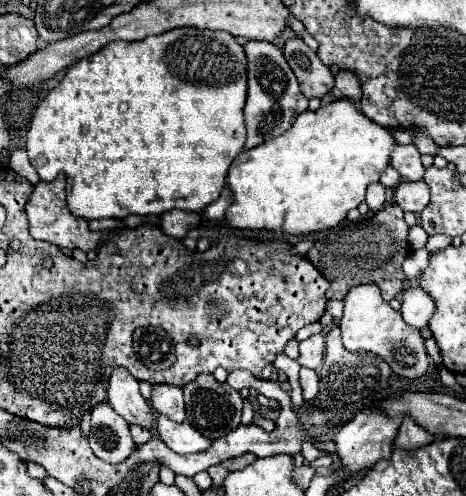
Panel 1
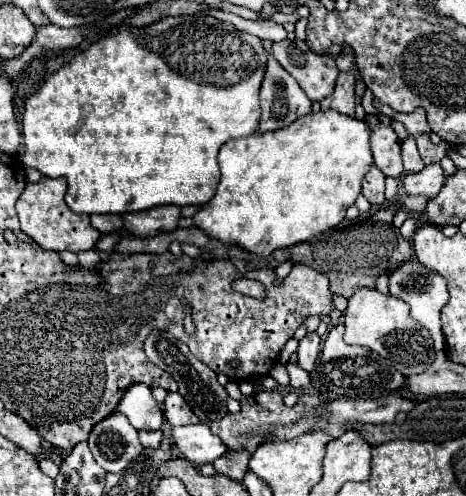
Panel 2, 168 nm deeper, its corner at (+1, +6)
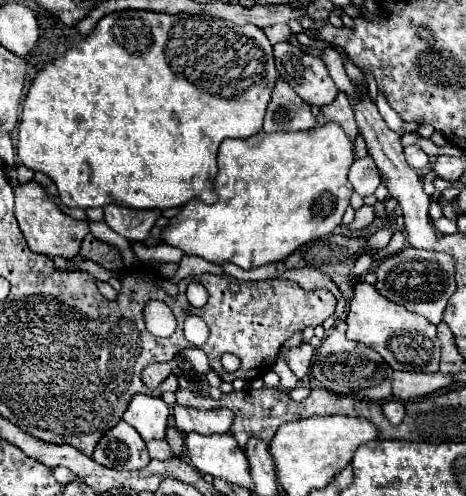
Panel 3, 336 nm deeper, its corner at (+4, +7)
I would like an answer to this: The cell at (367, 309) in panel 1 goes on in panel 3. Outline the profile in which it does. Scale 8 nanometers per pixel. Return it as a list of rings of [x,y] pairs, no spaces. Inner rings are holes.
[[[359,281],[355,285],[355,295],[347,309],[347,337],[373,347],[395,371],[417,371],[417,373],[437,373],[441,361],[441,341],[437,329],[421,315],[407,311],[377,293],[369,283]]]

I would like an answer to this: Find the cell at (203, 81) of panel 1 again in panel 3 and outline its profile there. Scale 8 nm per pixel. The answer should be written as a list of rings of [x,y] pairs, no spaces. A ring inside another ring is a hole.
[[[133,9],[115,11],[105,15],[97,23],[93,33],[89,33],[81,43],[77,43],[65,55],[53,59],[43,71],[37,73],[27,93],[27,99],[23,101],[19,137],[17,137],[17,157],[25,167],[45,173],[57,185],[59,199],[67,207],[89,209],[89,207],[105,207],[115,201],[133,209],[169,209],[169,207],[181,207],[193,197],[199,197],[205,203],[215,203],[217,195],[213,193],[213,177],[217,175],[217,149],[225,137],[249,139],[251,135],[257,135],[261,131],[265,109],[275,81],[277,81],[277,69],[273,61],[273,45],[257,25],[233,25],[231,21],[225,19],[189,15],[189,13],[165,15],[165,13],[133,11]]]

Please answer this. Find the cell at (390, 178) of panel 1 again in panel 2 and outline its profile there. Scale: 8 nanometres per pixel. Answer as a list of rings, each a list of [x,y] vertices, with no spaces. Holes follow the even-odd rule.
[[[384,124],[372,128],[372,138],[370,138],[372,154],[374,154],[374,164],[392,178],[400,178],[404,174],[402,168],[402,158],[400,158],[400,140],[396,132]]]

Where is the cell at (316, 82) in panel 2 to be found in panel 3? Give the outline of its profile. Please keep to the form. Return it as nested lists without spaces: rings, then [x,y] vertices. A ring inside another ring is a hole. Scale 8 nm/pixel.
[[[291,43],[275,45],[275,65],[279,77],[309,105],[329,105],[335,101],[339,89],[327,73],[319,57],[313,57]]]

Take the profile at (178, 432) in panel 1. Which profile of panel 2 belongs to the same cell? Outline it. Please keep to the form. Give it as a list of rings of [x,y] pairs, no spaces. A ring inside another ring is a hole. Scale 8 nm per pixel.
[[[192,424],[192,426],[174,426],[172,428],[172,442],[180,450],[180,454],[194,462],[196,466],[202,466],[206,462],[214,462],[220,458],[228,448],[226,444],[212,434],[212,430],[206,424]]]

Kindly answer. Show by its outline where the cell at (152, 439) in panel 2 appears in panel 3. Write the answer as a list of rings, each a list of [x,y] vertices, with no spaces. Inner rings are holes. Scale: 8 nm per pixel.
[[[155,439],[147,443],[147,449],[151,453],[151,459],[173,459],[175,453],[171,451],[169,443],[165,439]]]

